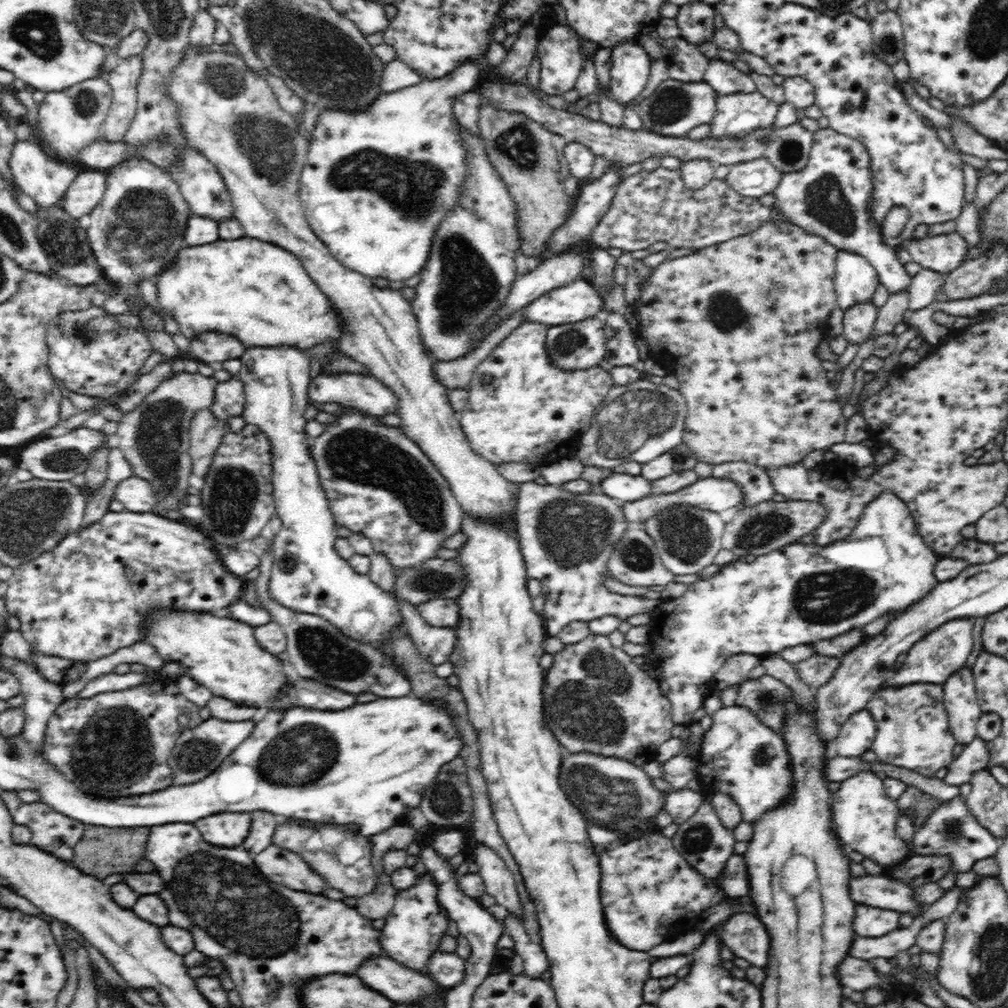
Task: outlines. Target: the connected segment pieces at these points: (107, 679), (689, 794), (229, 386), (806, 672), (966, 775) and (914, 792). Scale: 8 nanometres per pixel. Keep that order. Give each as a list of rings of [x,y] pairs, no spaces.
[[[114,672],[110,674],[100,675],[93,678],[82,689],[82,692],[78,692],[76,697],[80,698],[92,698],[100,692],[114,692],[118,690],[126,690],[138,685],[144,684],[144,678],[147,674],[128,672],[128,674],[116,674]]]
[[[692,789],[674,790],[665,794],[663,807],[672,817],[673,822],[680,825],[690,816],[694,816],[694,812],[698,810],[704,798],[705,796],[700,792]]]
[[[234,377],[219,382],[214,389],[211,411],[216,418],[227,421],[232,416],[241,416],[245,406],[244,383]]]
[[[814,653],[809,658],[797,662],[795,669],[802,682],[812,688],[819,689],[834,676],[840,663],[841,658]]]
[[[976,736],[970,744],[964,745],[962,753],[947,768],[947,774],[943,781],[950,786],[960,786],[972,778],[972,775],[989,765],[990,752],[986,749],[986,741]]]
[[[909,784],[906,786],[906,792],[902,794],[900,799],[896,800],[899,811],[914,815],[914,829],[916,830],[925,823],[930,813],[934,812],[940,803],[942,803],[940,799],[922,792],[915,786],[909,786]]]

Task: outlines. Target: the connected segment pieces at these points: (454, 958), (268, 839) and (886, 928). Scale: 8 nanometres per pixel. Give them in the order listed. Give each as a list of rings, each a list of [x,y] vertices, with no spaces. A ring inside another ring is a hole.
[[[438,950],[430,958],[429,964],[430,977],[442,988],[448,990],[459,986],[466,977],[465,961],[455,953],[446,953]]]
[[[254,810],[249,813],[251,826],[241,847],[252,854],[258,854],[270,846],[277,826],[284,823],[286,817],[263,810]]]
[[[858,906],[854,916],[854,932],[860,937],[878,938],[896,930],[900,912],[884,910],[884,908],[870,908]]]

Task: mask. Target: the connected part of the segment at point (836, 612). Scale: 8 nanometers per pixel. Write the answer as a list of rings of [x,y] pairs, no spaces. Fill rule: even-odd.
[[[882,492],[866,506],[854,531],[842,541],[835,541],[826,546],[815,546],[814,544],[788,544],[778,550],[761,555],[754,562],[745,562],[743,559],[733,561],[724,565],[723,568],[711,577],[701,579],[688,585],[686,592],[678,598],[663,600],[651,613],[651,622],[648,625],[650,634],[650,650],[656,654],[656,658],[650,658],[652,665],[662,672],[662,679],[668,682],[668,698],[671,702],[671,717],[675,724],[688,725],[694,722],[692,716],[698,712],[708,692],[712,690],[712,680],[718,669],[726,662],[727,658],[736,654],[753,654],[761,657],[772,652],[782,652],[785,648],[792,648],[798,644],[812,645],[820,639],[831,639],[840,636],[853,629],[861,629],[866,624],[880,618],[884,614],[894,620],[905,608],[912,606],[916,601],[924,598],[929,590],[932,590],[939,582],[933,575],[934,567],[940,558],[924,543],[922,535],[918,532],[914,518],[911,516],[908,506],[895,496],[892,492]]]

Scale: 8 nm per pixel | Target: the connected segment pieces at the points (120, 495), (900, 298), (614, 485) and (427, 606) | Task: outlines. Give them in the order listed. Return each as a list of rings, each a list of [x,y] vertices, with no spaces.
[[[132,476],[116,486],[114,499],[120,500],[126,511],[134,513],[154,513],[158,499],[152,493],[150,482]]]
[[[904,289],[900,292],[890,293],[886,303],[878,311],[873,334],[868,336],[868,340],[872,336],[878,337],[889,332],[892,333],[896,324],[902,322],[904,312],[909,309],[908,304],[910,304],[908,290]]]
[[[611,473],[602,480],[601,493],[618,502],[634,502],[653,493],[652,481],[644,479],[641,475]]]
[[[434,599],[417,605],[418,615],[437,628],[456,628],[460,622],[457,599]]]

